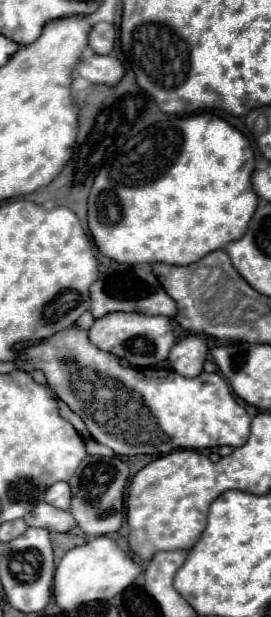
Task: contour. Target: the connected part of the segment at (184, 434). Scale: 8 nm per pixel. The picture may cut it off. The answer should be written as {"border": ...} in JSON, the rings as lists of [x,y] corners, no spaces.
{"border":[[[70,326],[70,328],[66,328],[66,330],[58,332],[58,334],[54,334],[54,336],[48,338],[48,340],[30,344],[24,352],[20,352],[20,356],[16,358],[16,364],[18,364],[20,370],[26,370],[26,372],[32,372],[34,368],[42,370],[42,372],[46,374],[46,378],[48,378],[48,384],[50,384],[52,390],[60,396],[60,400],[64,400],[64,402],[84,420],[84,424],[88,426],[90,436],[92,436],[96,442],[100,442],[100,444],[112,448],[116,456],[134,456],[134,454],[158,454],[158,456],[162,456],[162,454],[168,454],[168,452],[178,450],[178,448],[192,448],[192,450],[204,450],[204,448],[212,448],[212,446],[232,446],[232,448],[238,448],[240,444],[244,444],[244,440],[248,440],[248,434],[250,434],[250,416],[248,416],[248,412],[234,400],[234,396],[232,396],[232,392],[230,392],[230,388],[228,388],[228,384],[226,384],[226,380],[224,380],[222,376],[202,372],[202,374],[196,376],[196,378],[184,378],[184,376],[180,376],[180,374],[176,374],[176,372],[172,372],[172,370],[166,370],[166,368],[128,368],[128,366],[122,366],[114,354],[108,354],[108,352],[102,352],[100,348],[96,348],[96,346],[88,340],[86,330],[76,330],[74,326]]]}

